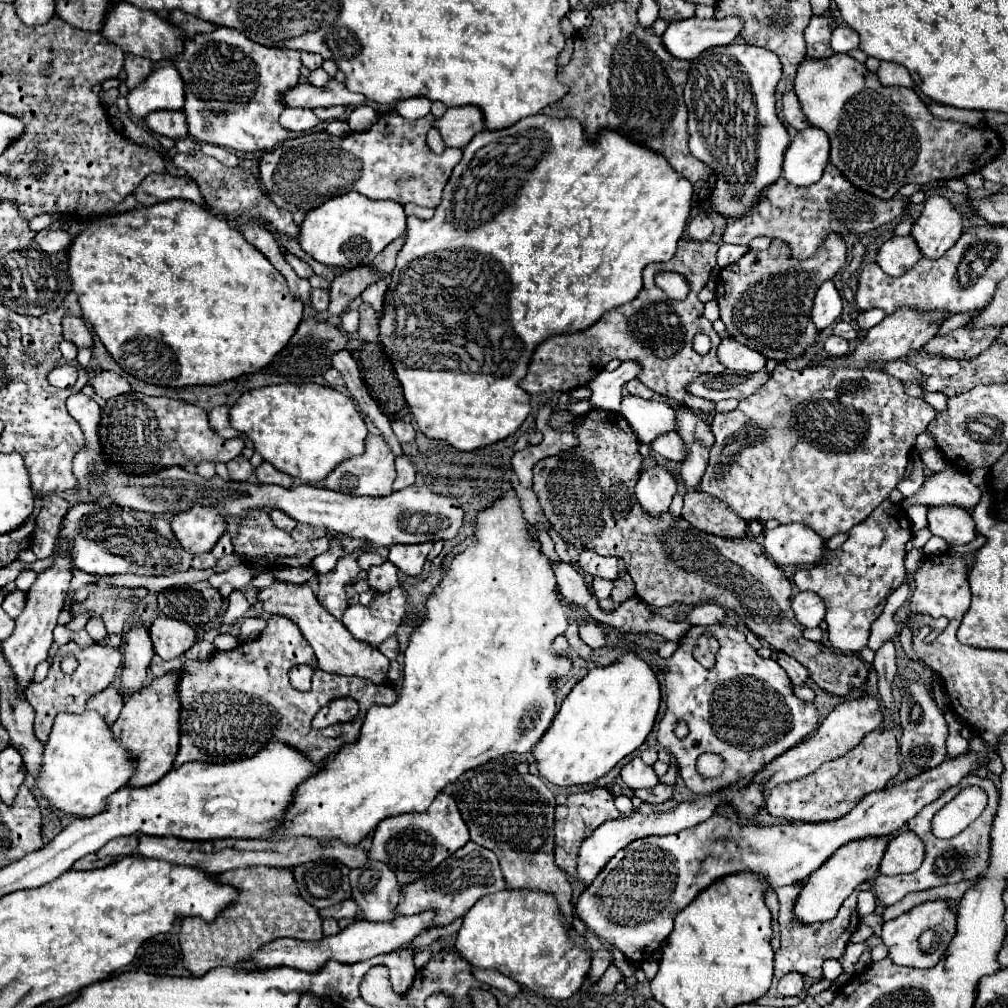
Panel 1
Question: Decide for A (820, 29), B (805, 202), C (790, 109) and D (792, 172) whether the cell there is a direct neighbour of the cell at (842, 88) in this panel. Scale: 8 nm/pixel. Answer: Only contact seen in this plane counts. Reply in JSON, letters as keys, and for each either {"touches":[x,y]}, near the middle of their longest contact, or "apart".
{"A":{"touches":[819,58]},"B":{"touches":[855,185]},"C":{"touches":[801,107]},"D":{"touches":[828,138]}}

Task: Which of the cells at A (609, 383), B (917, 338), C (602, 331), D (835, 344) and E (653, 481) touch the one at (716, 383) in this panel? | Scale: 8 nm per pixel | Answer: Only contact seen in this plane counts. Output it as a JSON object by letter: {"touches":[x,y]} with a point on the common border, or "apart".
{"A":"apart","B":{"touches":[757,389]},"C":{"touches":[698,377]},"D":"apart","E":"apart"}

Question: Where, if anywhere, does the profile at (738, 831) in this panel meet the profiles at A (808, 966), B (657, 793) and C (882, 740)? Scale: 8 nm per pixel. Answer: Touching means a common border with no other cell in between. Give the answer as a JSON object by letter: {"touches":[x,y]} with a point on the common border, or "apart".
{"A":{"touches":[787,884]},"B":"apart","C":{"touches":[841,815]}}

